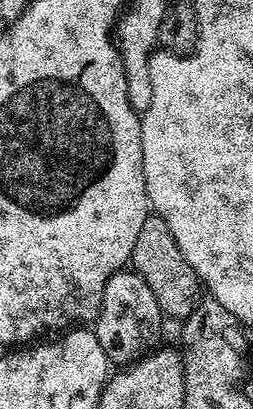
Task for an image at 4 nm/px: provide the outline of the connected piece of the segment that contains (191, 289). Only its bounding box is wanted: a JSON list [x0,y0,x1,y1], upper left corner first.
[129,214,201,318]

